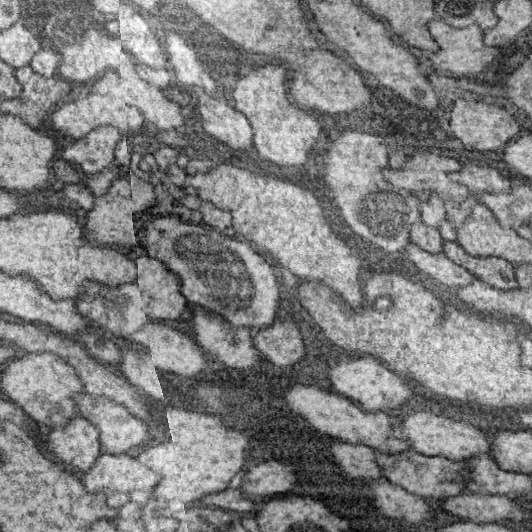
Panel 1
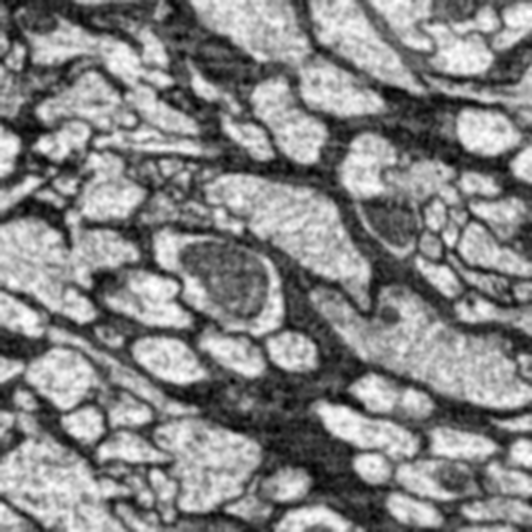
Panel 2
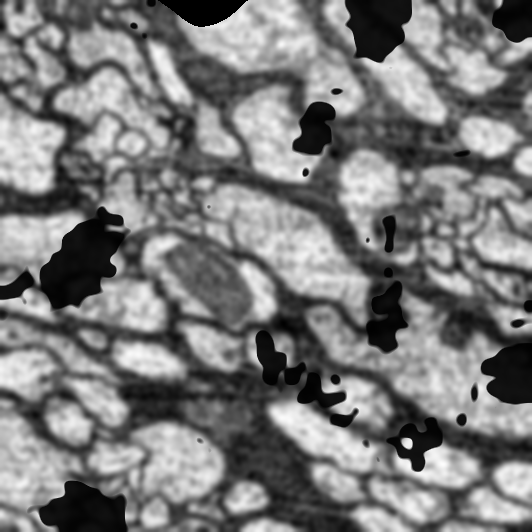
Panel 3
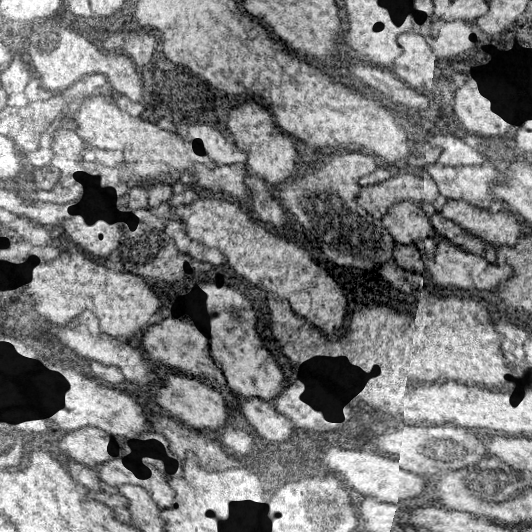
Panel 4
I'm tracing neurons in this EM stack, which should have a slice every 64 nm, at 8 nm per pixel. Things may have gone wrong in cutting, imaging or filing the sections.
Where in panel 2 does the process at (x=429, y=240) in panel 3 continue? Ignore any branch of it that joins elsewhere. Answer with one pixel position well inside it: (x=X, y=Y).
(x=433, y=247)

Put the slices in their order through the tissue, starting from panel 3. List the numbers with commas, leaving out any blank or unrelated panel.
3, 1, 2, 4

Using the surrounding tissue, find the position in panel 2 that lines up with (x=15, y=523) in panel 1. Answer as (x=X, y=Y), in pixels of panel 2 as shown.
(x=17, y=493)

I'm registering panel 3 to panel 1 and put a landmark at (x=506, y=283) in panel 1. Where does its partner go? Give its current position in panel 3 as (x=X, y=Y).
(x=516, y=294)

